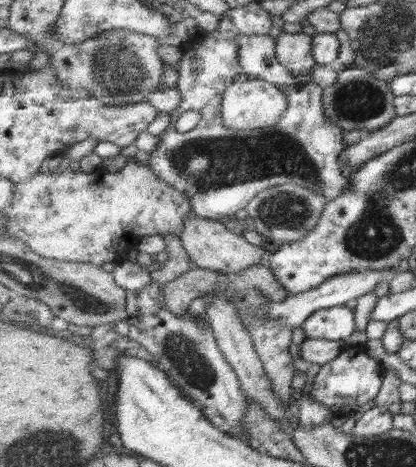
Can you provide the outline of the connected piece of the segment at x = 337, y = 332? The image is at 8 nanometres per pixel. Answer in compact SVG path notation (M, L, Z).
M341 305L315 311L301 326L307 338L343 340L356 328L356 316L352 305Z

